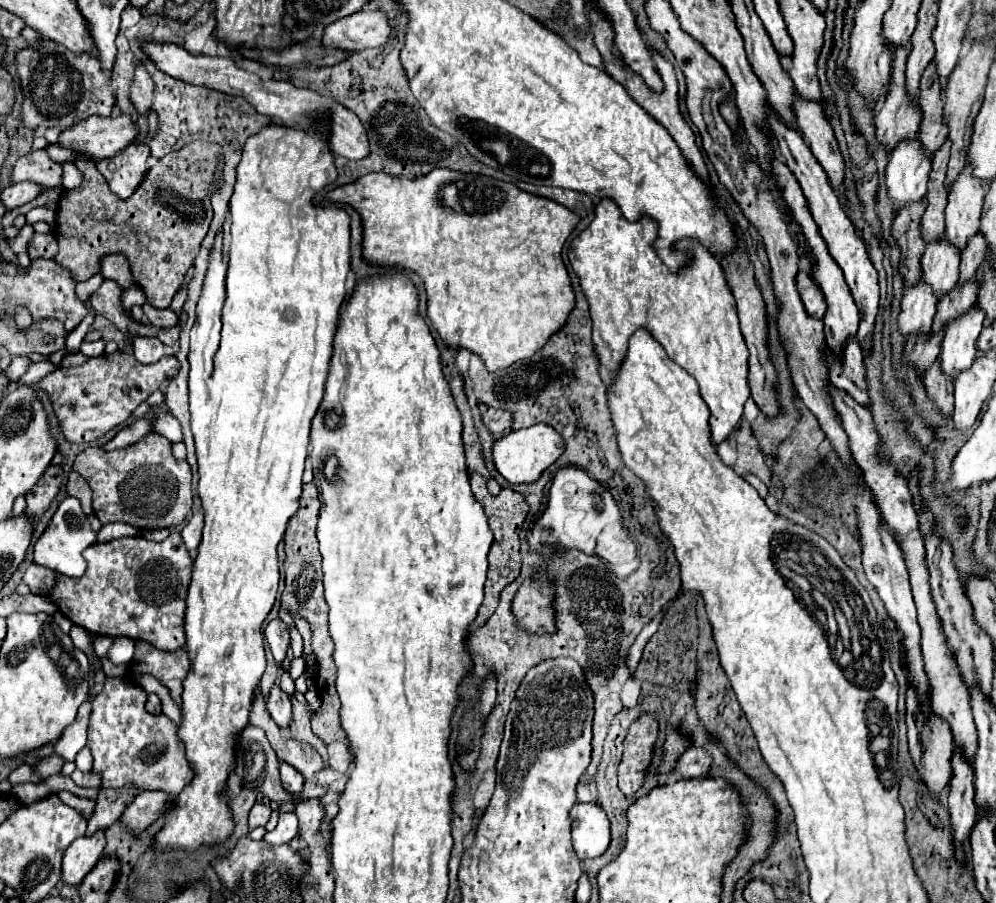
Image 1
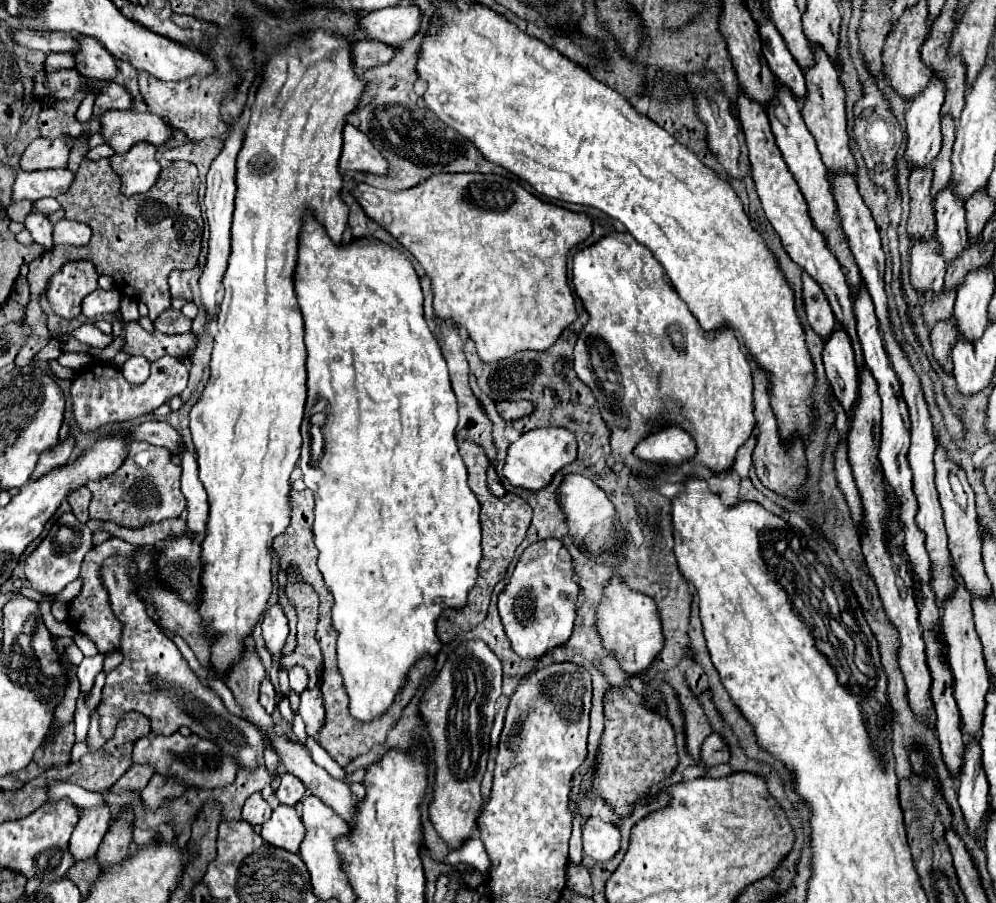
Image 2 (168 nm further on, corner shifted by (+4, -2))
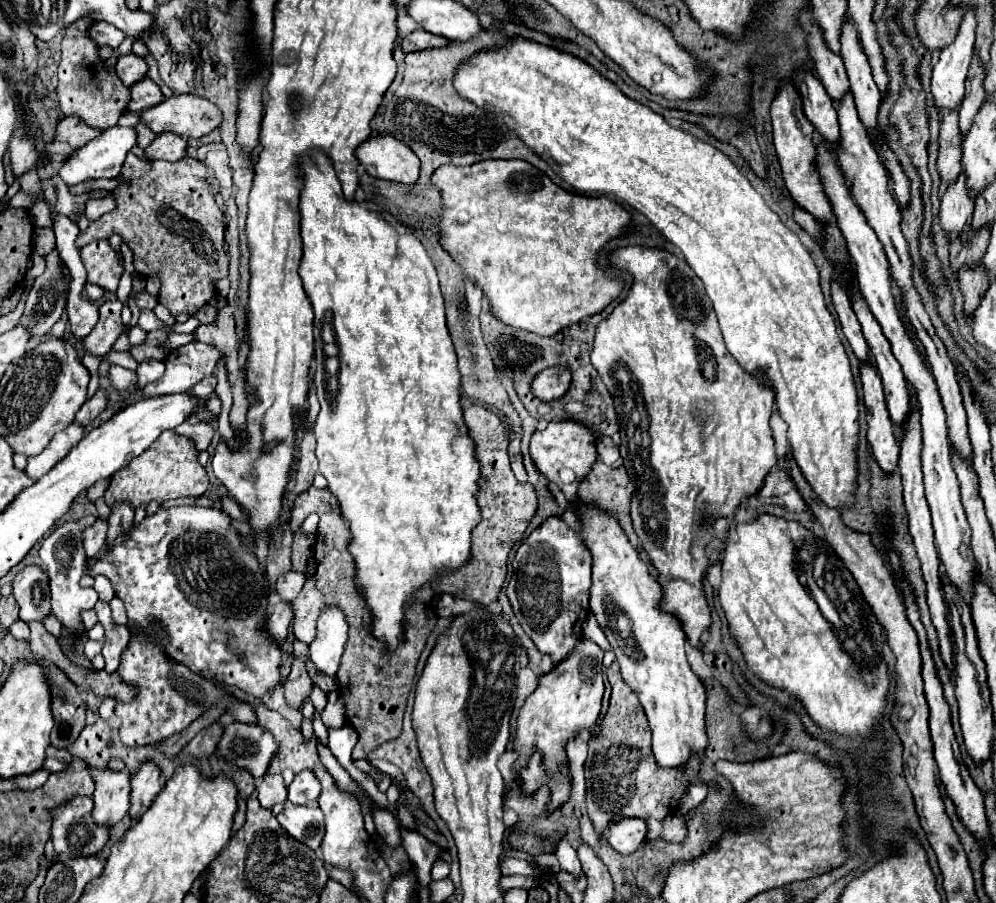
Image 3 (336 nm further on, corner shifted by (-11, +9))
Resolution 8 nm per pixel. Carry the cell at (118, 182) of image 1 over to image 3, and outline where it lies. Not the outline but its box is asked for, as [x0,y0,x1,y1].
[145,132,187,160]

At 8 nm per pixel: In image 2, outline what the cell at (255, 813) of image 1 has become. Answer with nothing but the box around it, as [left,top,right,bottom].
[242,793,272,825]

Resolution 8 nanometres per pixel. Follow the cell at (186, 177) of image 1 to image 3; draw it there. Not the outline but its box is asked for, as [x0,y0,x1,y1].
[77,152,229,314]

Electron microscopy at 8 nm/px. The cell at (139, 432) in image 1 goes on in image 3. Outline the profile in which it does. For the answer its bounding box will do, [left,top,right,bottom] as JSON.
[175,418,215,450]

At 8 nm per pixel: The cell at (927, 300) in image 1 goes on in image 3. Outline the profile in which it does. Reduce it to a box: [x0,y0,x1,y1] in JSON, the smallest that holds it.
[941,172,975,234]

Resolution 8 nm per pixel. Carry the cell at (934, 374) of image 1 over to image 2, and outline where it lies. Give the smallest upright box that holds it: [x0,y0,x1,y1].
[930,319,956,373]

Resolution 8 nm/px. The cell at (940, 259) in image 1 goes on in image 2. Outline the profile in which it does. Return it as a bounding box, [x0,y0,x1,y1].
[934,185,968,263]

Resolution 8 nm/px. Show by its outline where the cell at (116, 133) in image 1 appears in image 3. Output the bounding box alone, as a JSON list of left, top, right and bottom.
[141,94,221,138]

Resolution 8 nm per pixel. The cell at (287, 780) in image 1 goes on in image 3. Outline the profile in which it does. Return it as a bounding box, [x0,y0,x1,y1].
[289,770,321,806]

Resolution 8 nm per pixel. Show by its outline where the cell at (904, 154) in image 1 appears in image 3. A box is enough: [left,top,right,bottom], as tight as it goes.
[931,8,975,110]

